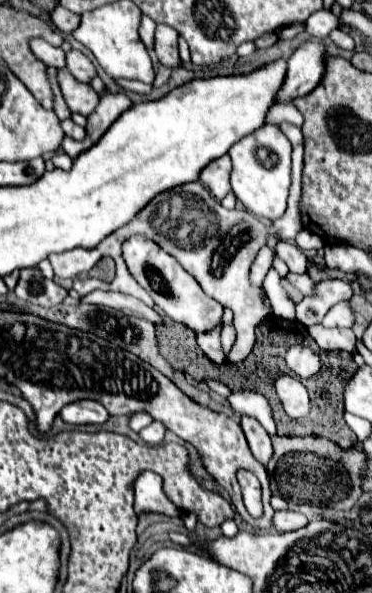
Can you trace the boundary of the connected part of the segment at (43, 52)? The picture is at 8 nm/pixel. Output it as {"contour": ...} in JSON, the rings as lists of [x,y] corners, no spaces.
{"contour":[[[31,38],[29,48],[35,54],[35,58],[41,60],[45,66],[53,66],[53,68],[63,68],[65,66],[65,52],[61,48],[55,48],[41,38]]]}

